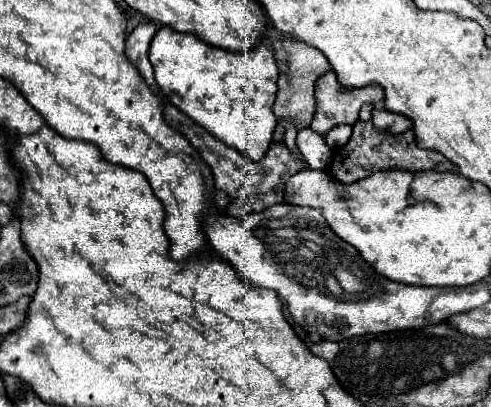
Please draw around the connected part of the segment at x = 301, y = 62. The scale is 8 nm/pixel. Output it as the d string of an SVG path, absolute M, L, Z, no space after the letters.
M286 38L286 40L272 40L270 46L272 46L274 58L276 58L278 70L280 70L280 84L282 84L282 100L276 102L276 106L274 106L274 114L276 114L278 122L276 122L276 130L274 130L272 140L274 142L282 142L282 138L284 138L284 126L280 124L282 118L294 120L298 130L310 126L312 116L316 112L316 98L314 98L316 80L322 74L330 72L332 66L328 64L326 56L320 50L316 50L316 48L312 48L312 46L304 44L304 42L298 42L298 40L290 40L290 38Z

